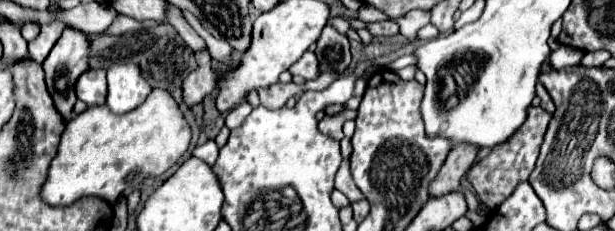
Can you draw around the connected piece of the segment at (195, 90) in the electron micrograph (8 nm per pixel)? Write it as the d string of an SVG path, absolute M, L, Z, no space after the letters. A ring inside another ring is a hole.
M207 49L195 53L199 67L183 79L183 103L187 107L199 105L217 85L215 71L211 69L211 55Z

